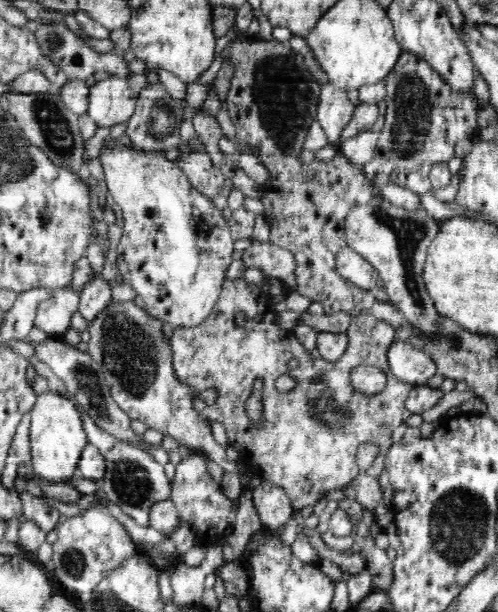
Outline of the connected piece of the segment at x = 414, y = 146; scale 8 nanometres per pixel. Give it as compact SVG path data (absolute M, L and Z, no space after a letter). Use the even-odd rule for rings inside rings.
M403 51L397 64L383 81L386 84L384 127L378 135L373 158L364 164L362 171L372 184L396 184L422 195L432 188L430 170L435 163L447 163L453 158L455 143L471 138L479 120L479 103L474 88L458 92L444 80L433 65L413 52Z

